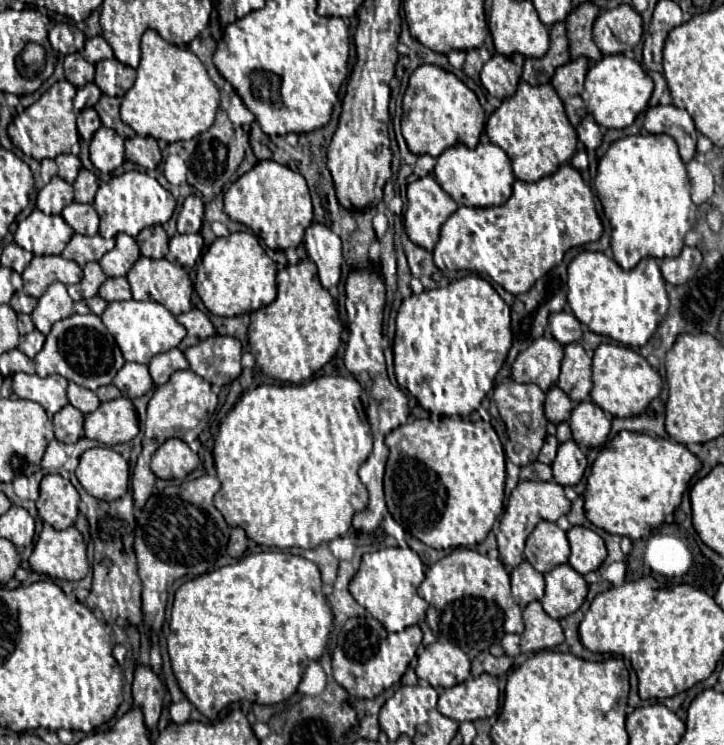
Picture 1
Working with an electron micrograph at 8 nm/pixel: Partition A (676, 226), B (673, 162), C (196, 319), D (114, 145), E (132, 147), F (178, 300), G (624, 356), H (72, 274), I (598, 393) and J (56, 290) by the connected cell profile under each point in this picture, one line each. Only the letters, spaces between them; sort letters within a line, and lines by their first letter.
A B
C
D
E
F
G I
H
J

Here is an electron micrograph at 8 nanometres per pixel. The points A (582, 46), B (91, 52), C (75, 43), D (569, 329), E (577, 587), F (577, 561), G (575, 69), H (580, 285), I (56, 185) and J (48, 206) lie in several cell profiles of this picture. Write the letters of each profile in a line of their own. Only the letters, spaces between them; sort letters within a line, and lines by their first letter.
A
B
C
D
E
F
G
H
I J

